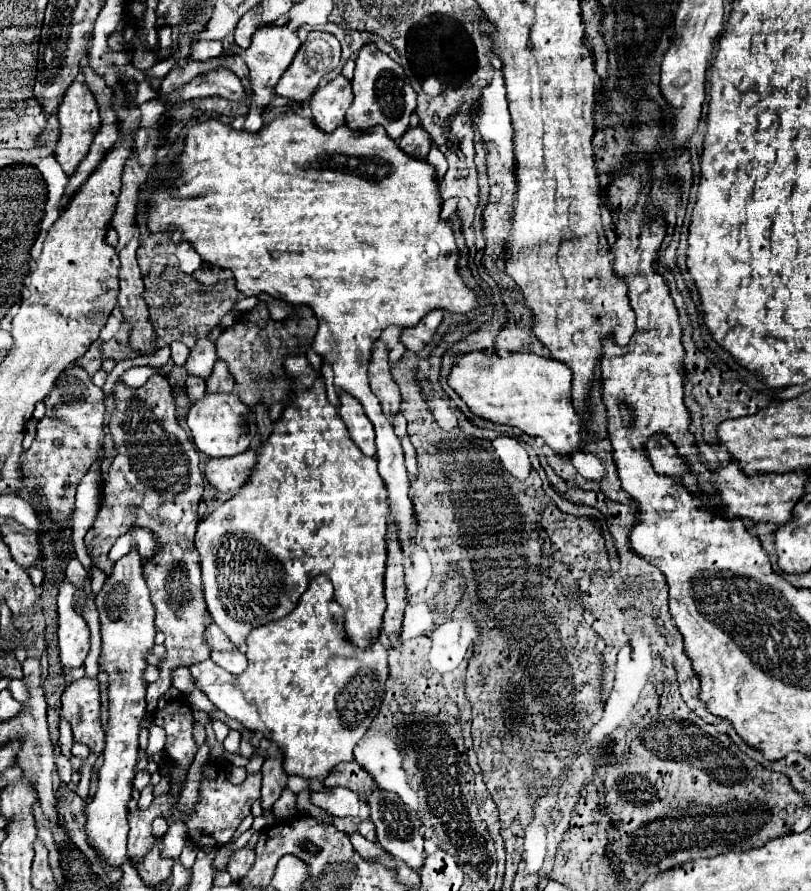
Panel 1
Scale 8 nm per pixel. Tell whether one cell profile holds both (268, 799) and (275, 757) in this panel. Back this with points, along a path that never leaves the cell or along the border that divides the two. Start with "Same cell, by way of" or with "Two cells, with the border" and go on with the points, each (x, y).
Same cell, by way of (274, 797), (273, 777)

